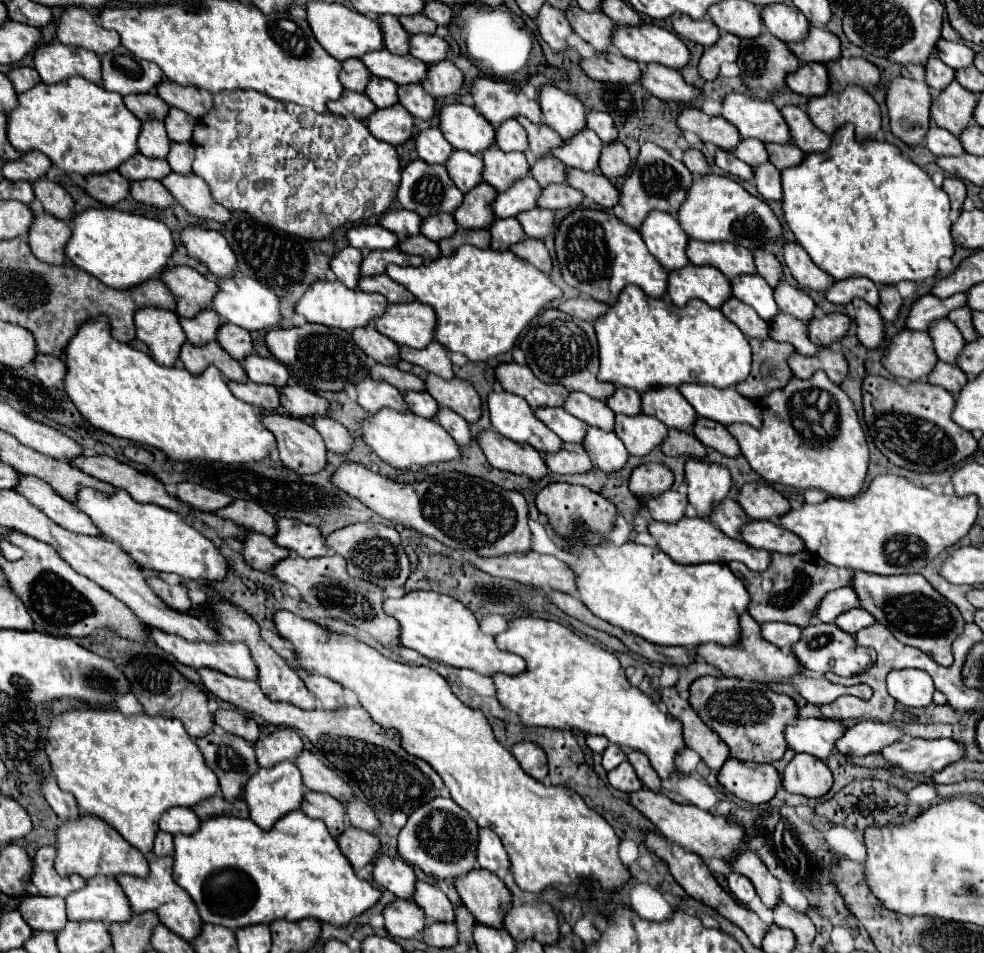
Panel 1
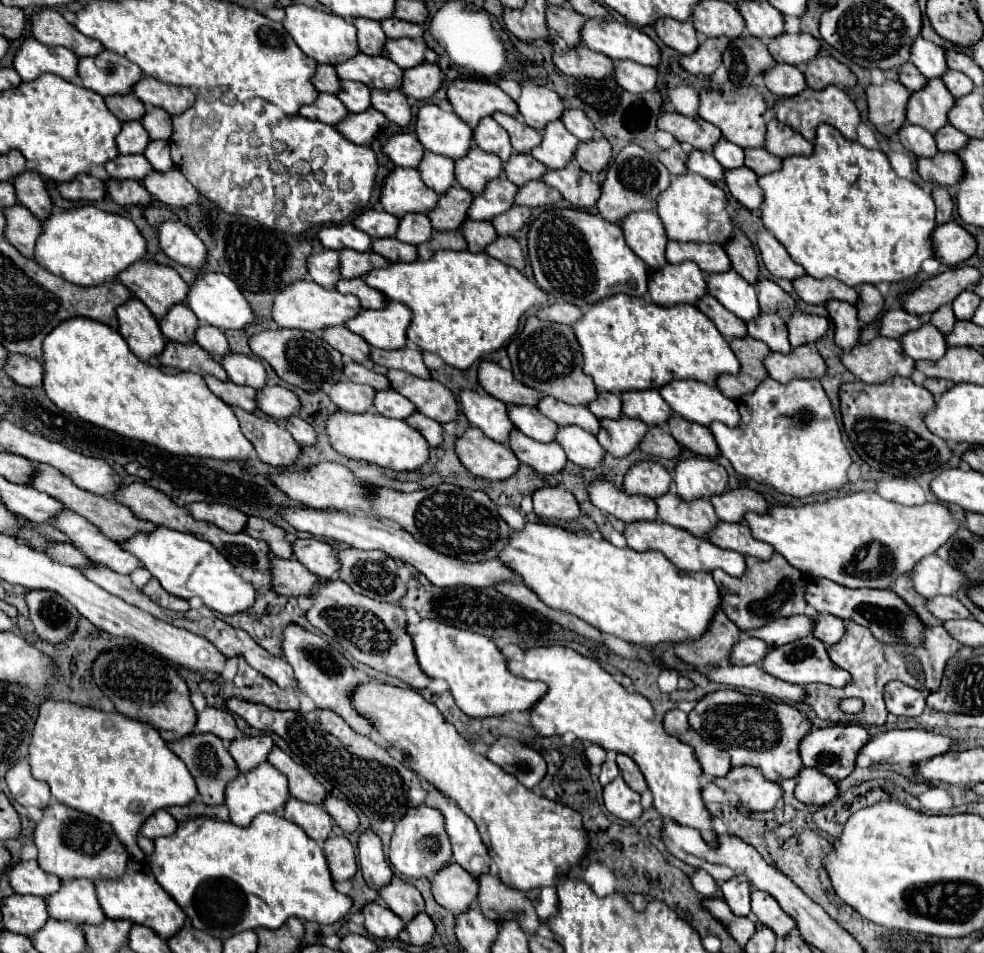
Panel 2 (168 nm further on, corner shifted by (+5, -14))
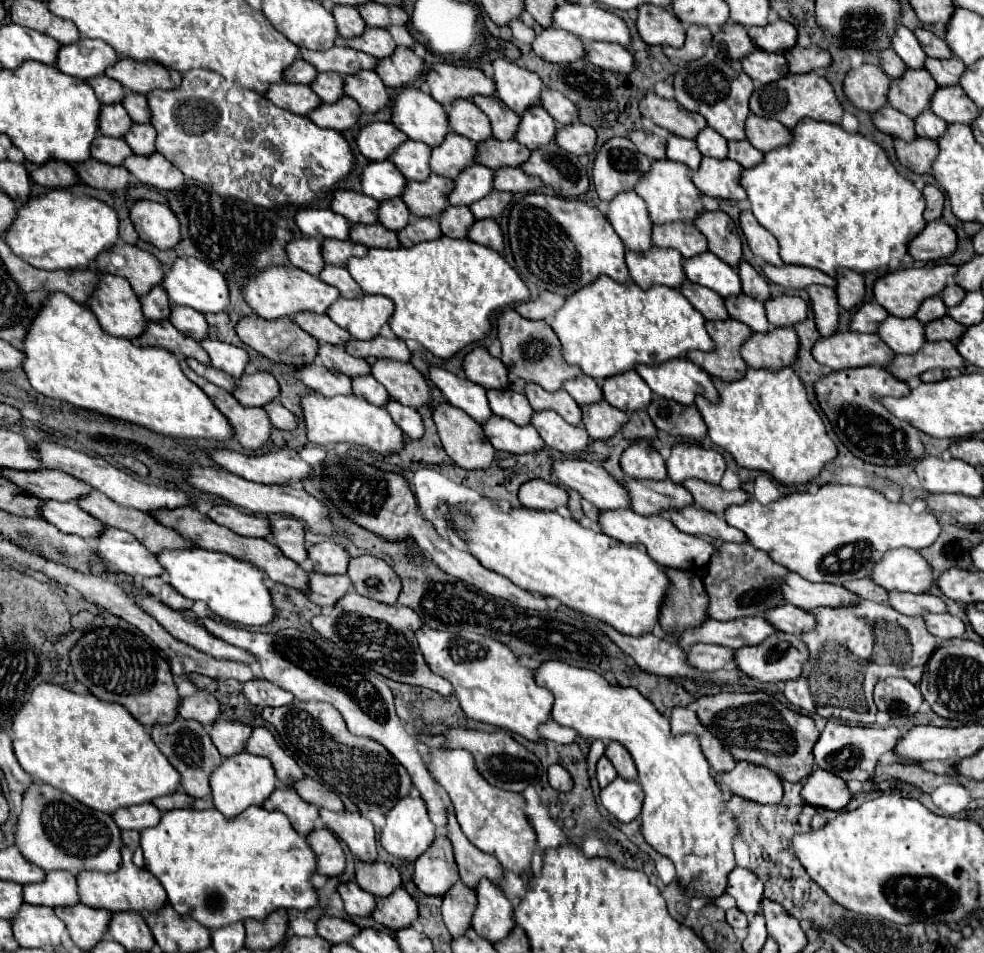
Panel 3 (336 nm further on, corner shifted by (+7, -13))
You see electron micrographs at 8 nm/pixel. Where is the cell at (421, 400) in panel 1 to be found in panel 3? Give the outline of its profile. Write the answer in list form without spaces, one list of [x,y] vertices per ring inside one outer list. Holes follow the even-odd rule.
[[[372,375],[356,377],[352,381],[352,389],[354,389],[356,397],[362,397],[364,401],[368,401],[372,405],[378,405],[378,407],[384,407],[392,399],[388,395],[388,391],[384,389],[384,385],[380,385]]]

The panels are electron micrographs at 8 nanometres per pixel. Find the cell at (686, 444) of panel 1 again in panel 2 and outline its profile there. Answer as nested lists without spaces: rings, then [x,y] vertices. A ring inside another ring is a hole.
[[[650,426],[638,448],[652,458],[678,458],[680,454],[680,444],[670,436],[666,428],[660,426]]]

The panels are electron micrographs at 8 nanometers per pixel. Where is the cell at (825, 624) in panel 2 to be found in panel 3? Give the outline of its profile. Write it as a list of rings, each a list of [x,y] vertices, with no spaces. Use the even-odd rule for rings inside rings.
[[[780,605],[776,609],[766,611],[764,615],[778,631],[800,635],[804,631],[812,631],[816,627],[816,617],[810,611],[804,611],[796,605]]]

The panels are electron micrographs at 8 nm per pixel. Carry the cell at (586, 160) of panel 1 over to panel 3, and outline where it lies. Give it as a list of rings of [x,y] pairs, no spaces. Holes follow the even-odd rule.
[[[530,107],[520,121],[516,139],[528,149],[540,149],[556,141],[556,123],[542,107]]]

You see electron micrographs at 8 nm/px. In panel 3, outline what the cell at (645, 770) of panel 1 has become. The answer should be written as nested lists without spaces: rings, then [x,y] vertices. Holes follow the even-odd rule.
[[[608,743],[606,747],[606,757],[612,761],[612,765],[616,767],[618,775],[628,779],[628,781],[634,781],[638,779],[638,771],[636,771],[636,765],[630,757],[630,753],[620,745],[620,743]]]

